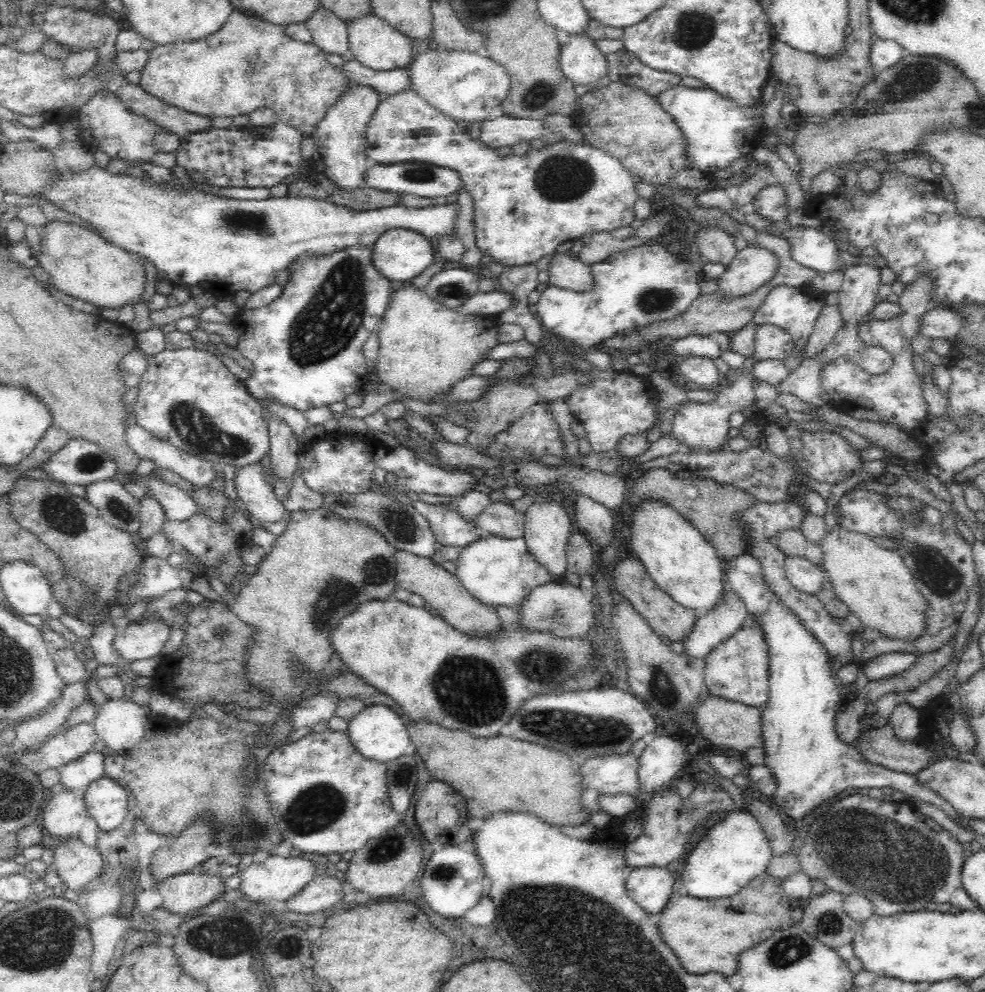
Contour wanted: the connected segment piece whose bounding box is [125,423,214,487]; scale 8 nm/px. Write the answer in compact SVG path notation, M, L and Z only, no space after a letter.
M128 424L125 440L127 446L141 459L151 460L160 469L178 473L196 487L209 486L214 478L214 467L210 461L176 449L134 424Z

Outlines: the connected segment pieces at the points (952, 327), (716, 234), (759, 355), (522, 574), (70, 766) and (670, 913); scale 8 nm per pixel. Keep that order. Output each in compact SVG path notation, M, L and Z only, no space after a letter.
M934 306L928 312L924 313L920 325L920 334L930 340L935 338L944 338L954 340L963 329L967 318L943 306Z
M702 227L694 235L693 242L699 248L704 262L725 267L736 258L739 251L734 245L734 237L718 227Z
M757 325L754 337L754 354L756 361L777 359L785 361L793 353L796 343L789 332L776 325Z
M491 533L484 534L478 540L470 542L468 546L462 547L455 564L457 565L455 575L468 592L480 602L492 607L500 604L518 606L534 586L542 586L553 581L550 573L542 569L542 565L538 565L538 561L531 556L523 536L502 538Z
M92 750L65 764L59 771L59 782L66 791L78 791L90 782L104 777L104 755Z
M761 874L744 889L726 898L694 898L682 890L674 890L666 907L660 912L658 930L666 945L678 956L688 974L718 972L730 976L736 973L736 958L742 950L766 940L775 930L792 926L803 917L802 900L786 894L783 879Z

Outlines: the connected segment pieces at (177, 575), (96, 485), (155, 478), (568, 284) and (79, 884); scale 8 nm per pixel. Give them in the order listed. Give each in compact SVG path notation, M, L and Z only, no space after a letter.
M153 556L146 558L141 572L143 573L137 580L137 585L129 594L131 600L129 604L146 598L158 598L168 590L188 590L195 578L202 574L198 568L189 570L159 564L157 558Z
M115 478L96 480L85 487L84 498L110 525L135 534L140 528L140 501L128 494Z
M151 471L138 482L146 487L146 496L161 504L168 520L184 520L196 515L197 505L191 496L177 485L165 483L159 473Z
M566 252L556 253L547 271L549 283L564 290L590 292L594 286L591 266L573 260Z
M68 838L56 848L52 865L66 888L79 891L99 876L102 858L96 848Z

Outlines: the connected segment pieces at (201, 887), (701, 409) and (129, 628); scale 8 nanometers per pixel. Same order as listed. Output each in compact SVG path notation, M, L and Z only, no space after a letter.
M195 870L156 880L153 888L162 897L161 909L186 916L189 911L202 910L218 900L225 890L222 882L216 872L201 874Z
M746 361L744 364L744 374L736 378L733 384L722 388L716 399L706 404L683 402L678 407L678 412L673 416L672 435L682 443L683 447L694 447L700 451L721 451L728 448L728 432L730 430L729 418L735 411L742 411L754 406L753 400L756 396L752 380L754 377L754 362Z
M158 620L130 623L125 628L118 628L114 634L114 650L128 662L152 658L160 654L170 631Z

